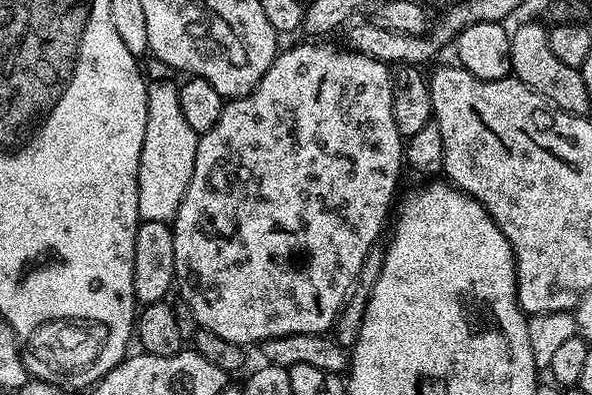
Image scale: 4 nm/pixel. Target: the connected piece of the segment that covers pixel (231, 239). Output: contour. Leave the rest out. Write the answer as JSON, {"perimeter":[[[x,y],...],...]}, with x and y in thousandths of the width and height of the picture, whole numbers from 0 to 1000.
{"perimeter":[[[554,104],[514,106],[520,109],[507,109],[488,129],[475,127],[427,230],[421,241],[407,241],[404,251],[385,251],[361,327],[333,349],[328,438],[291,575],[297,684],[294,716],[301,737],[304,727],[302,754],[321,777],[340,830],[407,873],[443,873],[453,858],[497,843],[544,848],[566,830],[568,808],[590,765],[590,744],[618,646],[644,603],[640,595],[649,562],[650,575],[657,562],[664,532],[662,501],[676,463],[676,423],[684,420],[684,354],[672,337],[672,316],[666,316],[657,162],[618,144],[581,114],[559,119]]]}

